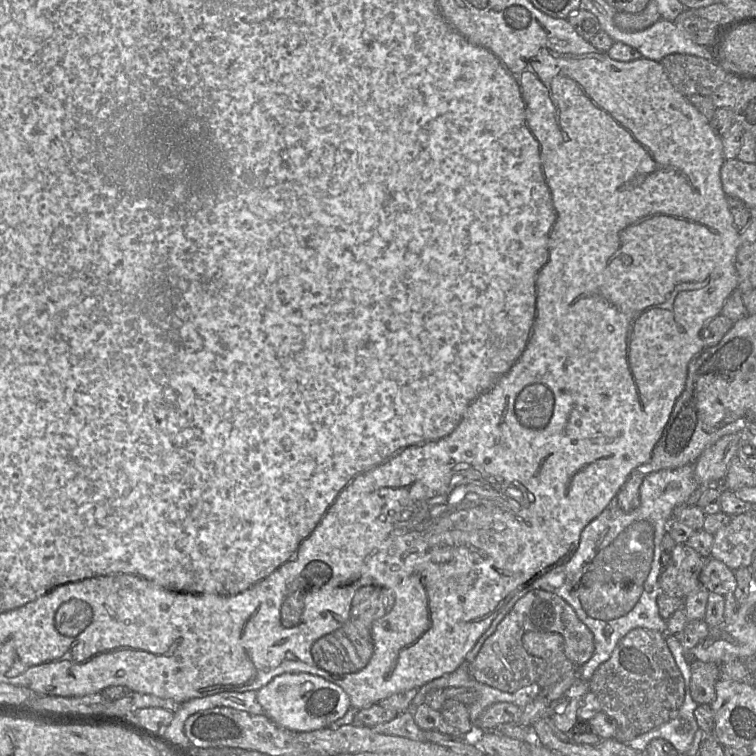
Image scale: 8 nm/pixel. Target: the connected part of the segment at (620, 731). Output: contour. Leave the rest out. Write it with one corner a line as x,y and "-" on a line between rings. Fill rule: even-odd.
644,628
632,629
619,640
610,658
589,680
589,690
598,698
602,712
614,720
614,739
625,744
675,718
685,698
684,679
666,643
666,635

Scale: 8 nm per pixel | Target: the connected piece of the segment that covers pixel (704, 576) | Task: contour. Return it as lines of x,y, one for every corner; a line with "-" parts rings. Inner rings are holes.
712,557
706,559
699,581
701,586
709,592
723,596
734,593
737,587
735,572
720,560

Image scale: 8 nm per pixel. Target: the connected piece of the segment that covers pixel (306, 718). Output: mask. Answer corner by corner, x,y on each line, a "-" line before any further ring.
284,673
276,676
256,695
264,715
277,725
294,732
328,728
351,707
349,695
340,686
309,673

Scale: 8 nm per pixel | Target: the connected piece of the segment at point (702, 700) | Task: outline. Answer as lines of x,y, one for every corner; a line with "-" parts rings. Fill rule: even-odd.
695,660
690,664
690,693
697,704
711,704
716,697
715,684
720,679
719,664

